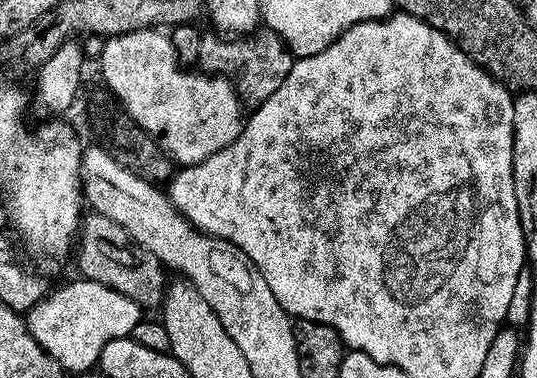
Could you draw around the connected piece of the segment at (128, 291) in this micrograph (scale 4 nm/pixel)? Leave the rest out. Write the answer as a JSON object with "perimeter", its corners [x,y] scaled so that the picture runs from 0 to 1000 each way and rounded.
{"perimeter":[[[181,563],[169,566],[169,571],[169,579],[166,571],[158,582],[149,614],[149,664],[153,653],[153,669],[145,680],[145,706],[160,725],[155,730],[169,749],[207,759],[210,770],[220,770],[231,786],[253,796],[257,810],[266,817],[277,817],[277,812],[300,815],[307,804],[313,778],[313,735],[309,738],[313,717],[305,698],[283,667],[253,651],[242,619],[223,595],[216,595],[216,585]]]}

